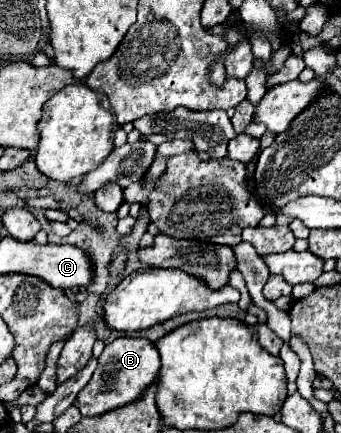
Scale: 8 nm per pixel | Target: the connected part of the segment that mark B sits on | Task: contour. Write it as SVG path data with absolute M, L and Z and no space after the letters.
M128 336L116 338L102 350L94 376L90 378L88 386L84 386L84 390L80 390L78 394L80 414L82 416L102 416L110 410L116 410L120 406L140 400L146 388L156 380L158 370L160 370L160 356L158 356L156 346L150 340L128 338Z

